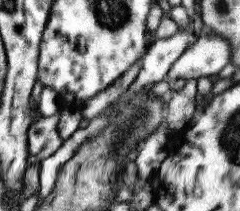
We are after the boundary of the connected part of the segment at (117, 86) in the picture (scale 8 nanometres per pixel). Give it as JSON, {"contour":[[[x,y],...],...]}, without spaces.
{"contour":[[[141,57],[138,58],[138,60],[136,60],[136,62],[112,84],[112,86],[108,86],[106,90],[94,94],[94,96],[92,96],[92,98],[80,109],[82,117],[88,120],[92,119],[94,116],[98,115],[102,109],[108,107],[119,95],[121,96],[122,93],[125,93],[140,69],[140,60]]]}

